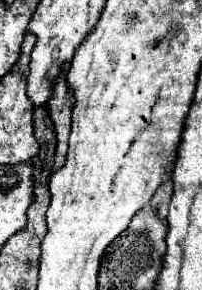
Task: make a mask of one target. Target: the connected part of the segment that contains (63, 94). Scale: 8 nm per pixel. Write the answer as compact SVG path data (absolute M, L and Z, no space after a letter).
M68 67L64 69L64 73L58 77L58 83L54 85L54 97L48 101L48 109L50 109L50 117L54 121L54 127L56 127L56 137L58 137L58 147L56 147L56 159L54 159L54 169L62 167L64 161L66 161L66 149L68 149L68 133L70 133L70 113L72 113L72 97L70 97L70 91L68 87L64 85L64 75L66 75Z

